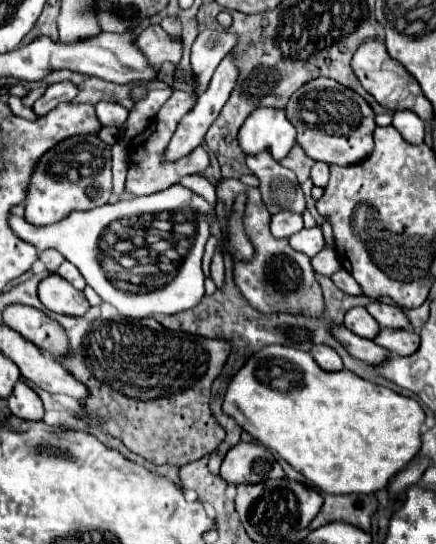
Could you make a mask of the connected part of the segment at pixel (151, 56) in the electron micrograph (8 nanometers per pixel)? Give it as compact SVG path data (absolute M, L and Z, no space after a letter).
M152 25L136 37L136 45L148 57L148 61L156 67L162 63L178 65L182 59L182 39L170 37L160 25Z

